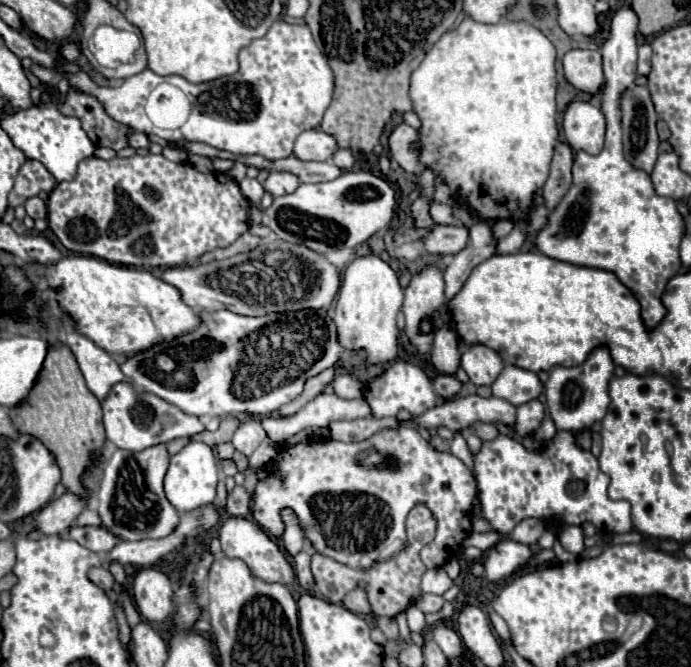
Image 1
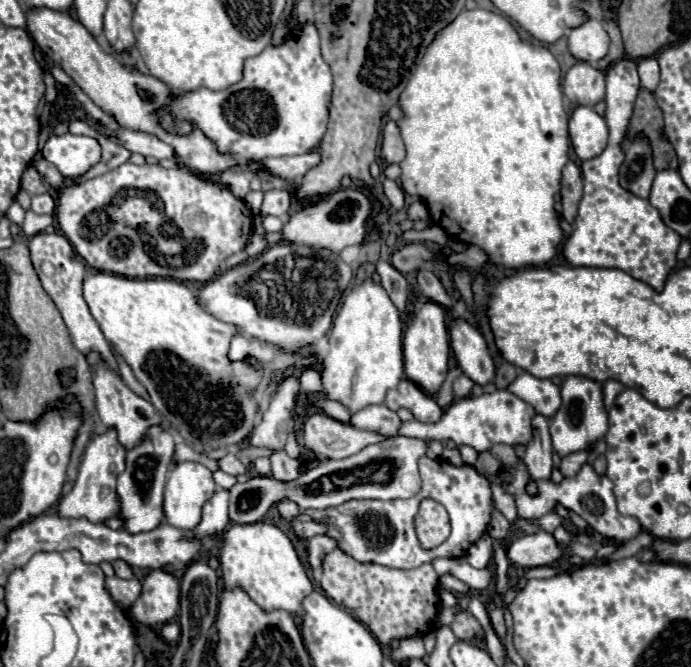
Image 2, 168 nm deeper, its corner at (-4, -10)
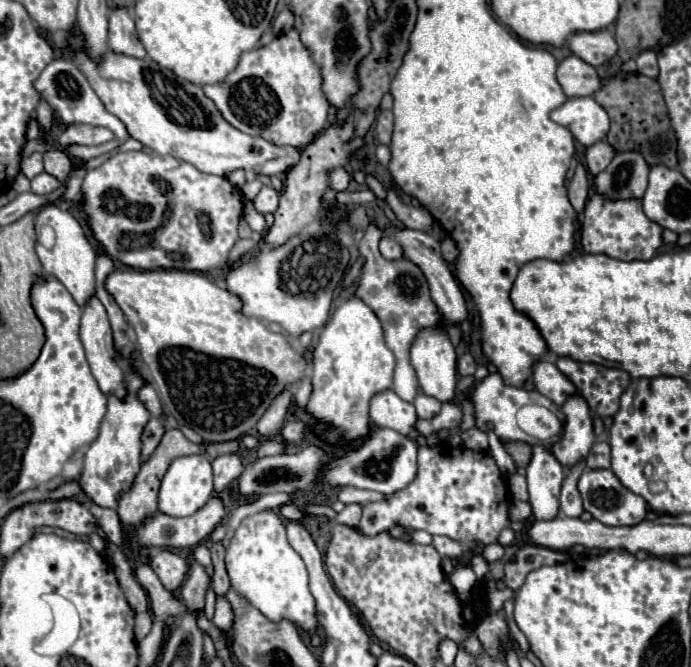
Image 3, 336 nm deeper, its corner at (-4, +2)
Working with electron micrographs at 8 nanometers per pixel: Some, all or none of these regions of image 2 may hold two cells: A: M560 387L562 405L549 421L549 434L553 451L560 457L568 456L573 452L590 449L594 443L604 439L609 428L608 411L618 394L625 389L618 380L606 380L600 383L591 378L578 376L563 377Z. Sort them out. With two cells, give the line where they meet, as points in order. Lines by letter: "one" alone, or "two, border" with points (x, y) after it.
A: two, border (603, 383), (603, 400), (607, 411)

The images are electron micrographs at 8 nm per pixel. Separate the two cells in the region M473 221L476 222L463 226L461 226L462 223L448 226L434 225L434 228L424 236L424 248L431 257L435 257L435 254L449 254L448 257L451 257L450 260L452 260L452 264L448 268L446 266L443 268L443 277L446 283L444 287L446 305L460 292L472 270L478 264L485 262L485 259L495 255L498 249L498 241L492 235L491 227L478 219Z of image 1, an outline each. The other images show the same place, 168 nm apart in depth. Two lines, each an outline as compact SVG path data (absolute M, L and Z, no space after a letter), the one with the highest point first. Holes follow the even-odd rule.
M478 219L473 221L476 222L468 224L469 242L467 246L450 258L452 264L448 268L446 266L443 268L446 305L460 292L472 270L478 264L485 262L485 259L495 255L498 249L498 241L492 235L491 227Z
M434 225L434 228L424 236L424 248L431 257L435 254L458 254L469 242L468 225Z

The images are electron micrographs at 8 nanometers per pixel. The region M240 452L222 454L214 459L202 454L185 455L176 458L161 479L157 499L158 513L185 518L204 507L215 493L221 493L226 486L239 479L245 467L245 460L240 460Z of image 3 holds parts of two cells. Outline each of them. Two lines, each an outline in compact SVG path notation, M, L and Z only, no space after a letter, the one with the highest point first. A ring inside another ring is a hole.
M240 452L229 453L211 459L215 493L221 493L226 486L239 479L245 467L245 460L242 462L240 455Z
M202 453L185 455L176 458L161 479L161 486L157 499L158 513L172 516L173 518L185 518L192 516L194 512L204 507L212 496L215 495L213 485L213 471L211 459Z

